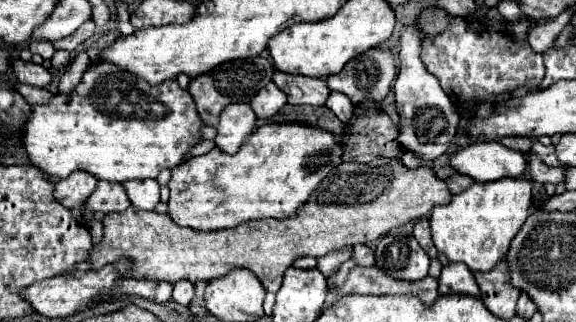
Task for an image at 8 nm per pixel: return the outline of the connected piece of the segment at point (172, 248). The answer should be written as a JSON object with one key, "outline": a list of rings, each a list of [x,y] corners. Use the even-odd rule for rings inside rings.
{"outline":[[[378,157],[372,163],[340,163],[326,181],[314,191],[310,201],[290,219],[260,219],[248,221],[246,225],[238,225],[226,231],[192,231],[178,227],[168,215],[160,215],[156,211],[142,211],[136,207],[128,207],[120,213],[108,213],[104,217],[104,239],[100,245],[94,245],[90,253],[90,263],[94,269],[102,269],[106,263],[116,263],[120,257],[134,259],[136,267],[132,271],[138,279],[158,279],[168,283],[186,281],[212,281],[228,275],[234,269],[250,269],[262,281],[268,293],[278,293],[282,287],[282,277],[286,269],[300,257],[324,257],[332,251],[342,251],[344,247],[352,247],[358,243],[372,243],[378,241],[388,231],[402,227],[410,221],[418,221],[430,215],[432,207],[450,203],[450,189],[448,179],[438,177],[430,167],[416,167],[408,169],[400,159],[386,159]]]}

